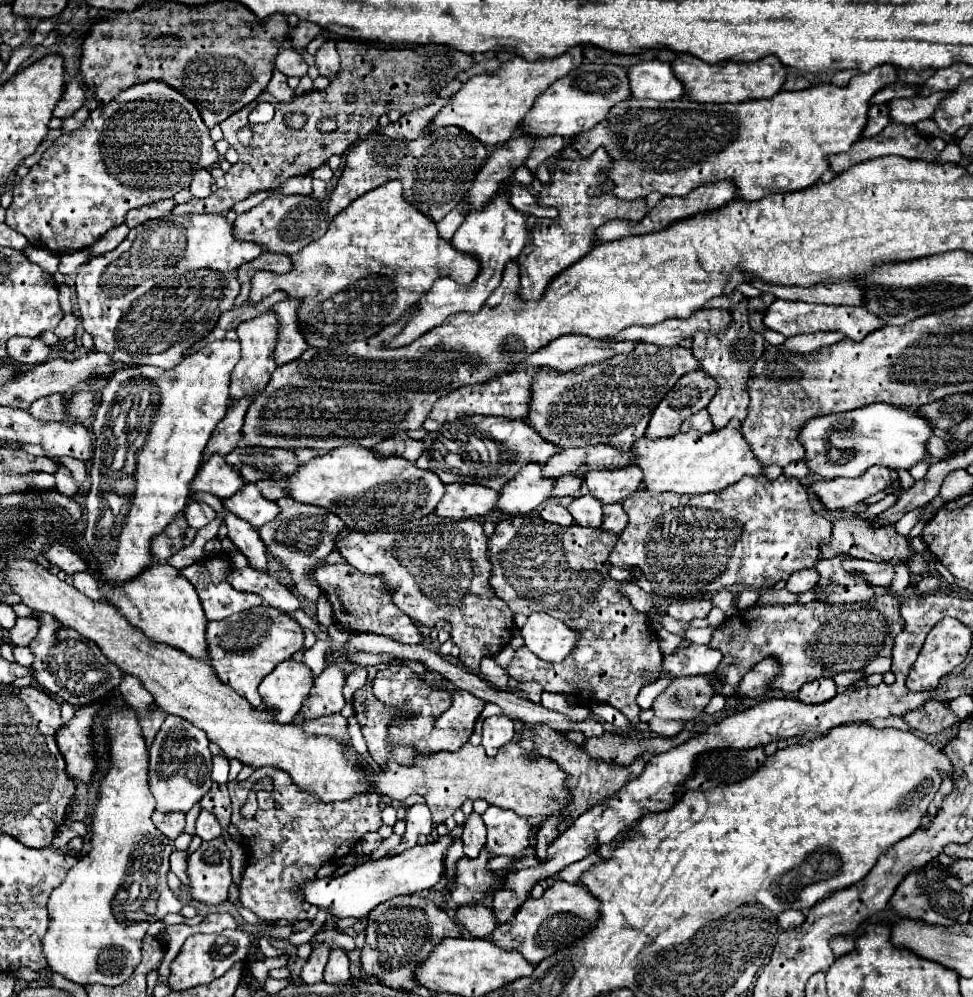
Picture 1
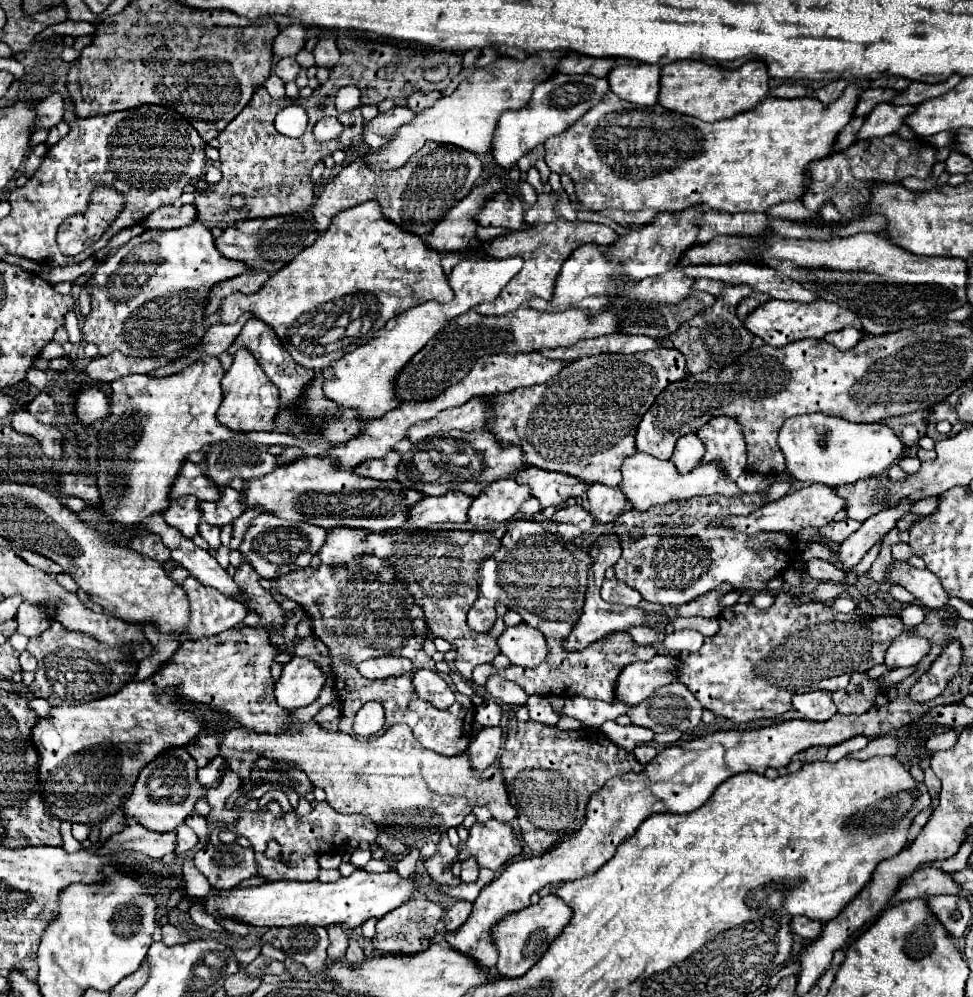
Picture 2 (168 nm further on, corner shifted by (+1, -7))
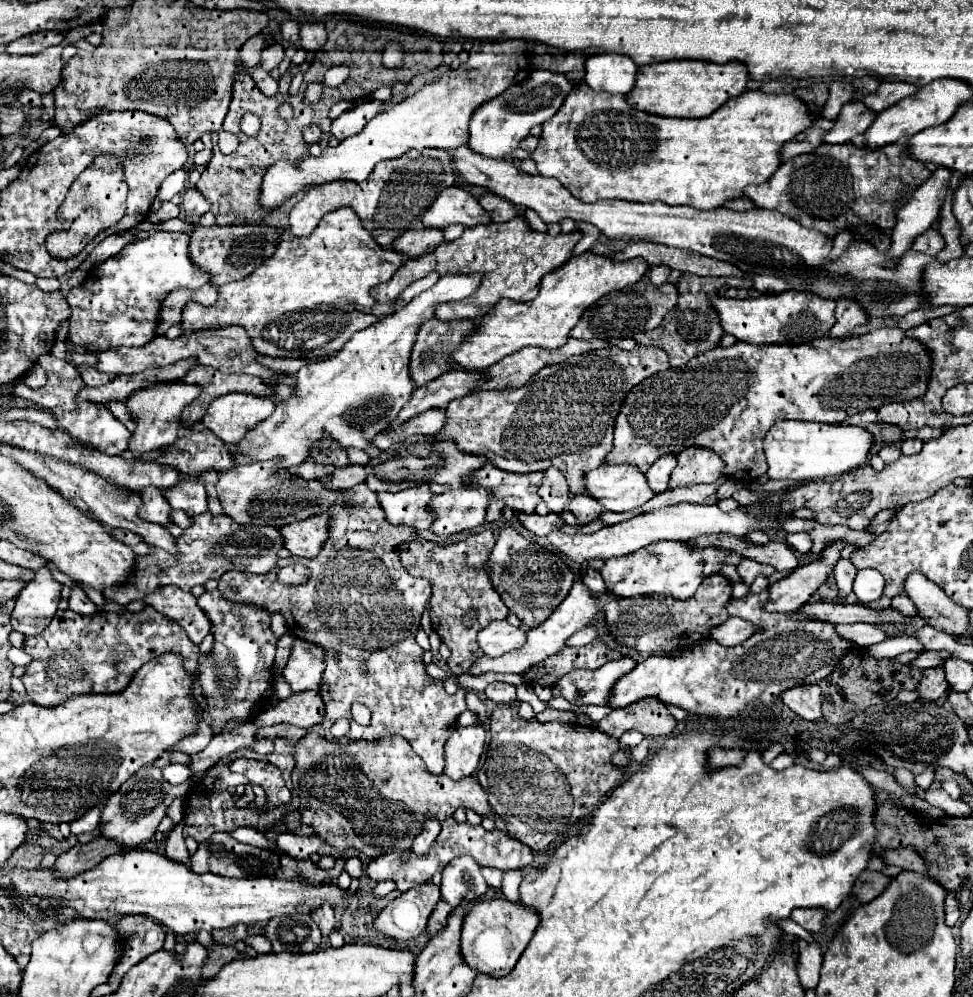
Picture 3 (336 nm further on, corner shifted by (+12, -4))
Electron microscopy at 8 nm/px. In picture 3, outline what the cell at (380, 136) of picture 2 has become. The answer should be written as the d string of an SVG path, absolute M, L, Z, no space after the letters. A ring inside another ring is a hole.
M369 99L369 101L363 101L363 103L359 103L359 105L355 105L355 107L351 107L349 111L345 111L345 113L341 113L335 121L333 121L333 135L339 139L339 141L343 141L345 137L349 137L349 135L357 135L357 133L361 133L361 129L381 111L381 107L383 107L383 101L379 101L379 99Z

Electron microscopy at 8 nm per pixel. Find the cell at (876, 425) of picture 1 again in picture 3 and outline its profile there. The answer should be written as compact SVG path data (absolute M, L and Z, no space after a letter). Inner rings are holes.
M783 419L775 423L763 439L769 465L767 475L769 479L791 479L791 481L819 481L839 477L841 473L867 465L873 443L875 443L873 435L861 427Z

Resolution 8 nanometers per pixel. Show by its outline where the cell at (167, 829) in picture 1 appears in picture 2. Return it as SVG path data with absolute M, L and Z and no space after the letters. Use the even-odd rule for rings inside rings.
M132 822L126 824L122 832L108 838L98 850L98 854L116 854L116 852L140 852L148 858L164 858L166 854L174 852L176 848L176 834L174 832L150 832L144 826Z

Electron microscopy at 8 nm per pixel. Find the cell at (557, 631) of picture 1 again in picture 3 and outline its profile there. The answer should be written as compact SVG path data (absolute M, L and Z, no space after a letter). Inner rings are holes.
M493 621L489 627L481 629L477 643L489 657L501 657L507 651L521 649L527 641L527 635L521 627L513 627L507 621Z

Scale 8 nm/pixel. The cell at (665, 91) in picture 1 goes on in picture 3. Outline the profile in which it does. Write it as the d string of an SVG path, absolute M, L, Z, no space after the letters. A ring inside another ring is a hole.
M597 53L587 57L585 83L595 91L627 95L635 87L639 67L619 53Z

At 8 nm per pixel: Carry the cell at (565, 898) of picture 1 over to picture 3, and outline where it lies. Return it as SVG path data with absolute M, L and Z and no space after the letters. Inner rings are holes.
M491 899L475 905L463 921L461 951L465 961L479 973L491 977L505 977L511 973L521 953L529 945L535 929L539 925L539 913L523 903L513 903L507 899Z

